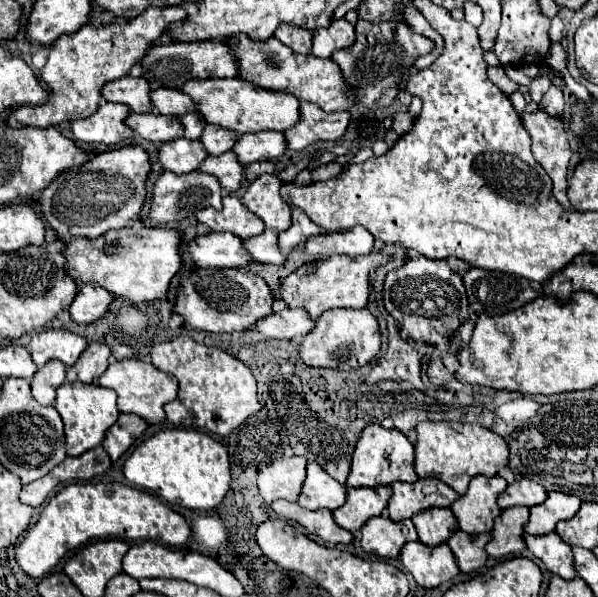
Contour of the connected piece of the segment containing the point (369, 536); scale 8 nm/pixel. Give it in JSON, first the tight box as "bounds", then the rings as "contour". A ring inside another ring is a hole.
{"bounds":[362,516,416,558],"contour":[[[374,516],[362,526],[362,548],[380,558],[396,558],[406,542],[416,540],[412,520],[394,522],[386,516]]]}

